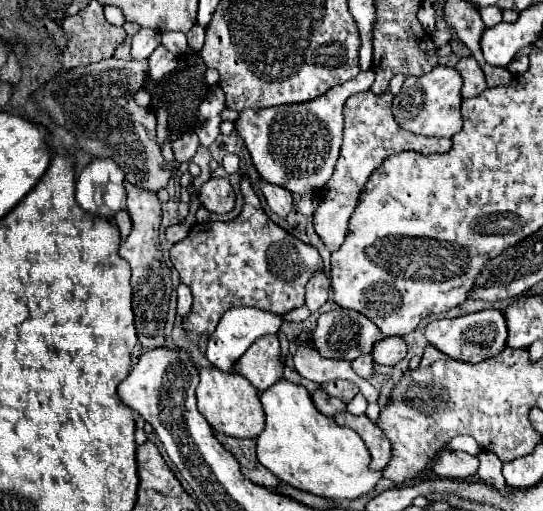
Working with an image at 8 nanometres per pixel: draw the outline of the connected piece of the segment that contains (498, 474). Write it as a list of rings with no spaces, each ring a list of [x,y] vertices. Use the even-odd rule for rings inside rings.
[[[482,451],[478,455],[478,461],[480,461],[480,467],[478,467],[478,477],[486,483],[492,483],[492,487],[496,487],[498,491],[502,491],[506,495],[508,489],[508,483],[502,475],[502,463],[500,459],[494,457],[494,453],[490,455],[490,451]]]

